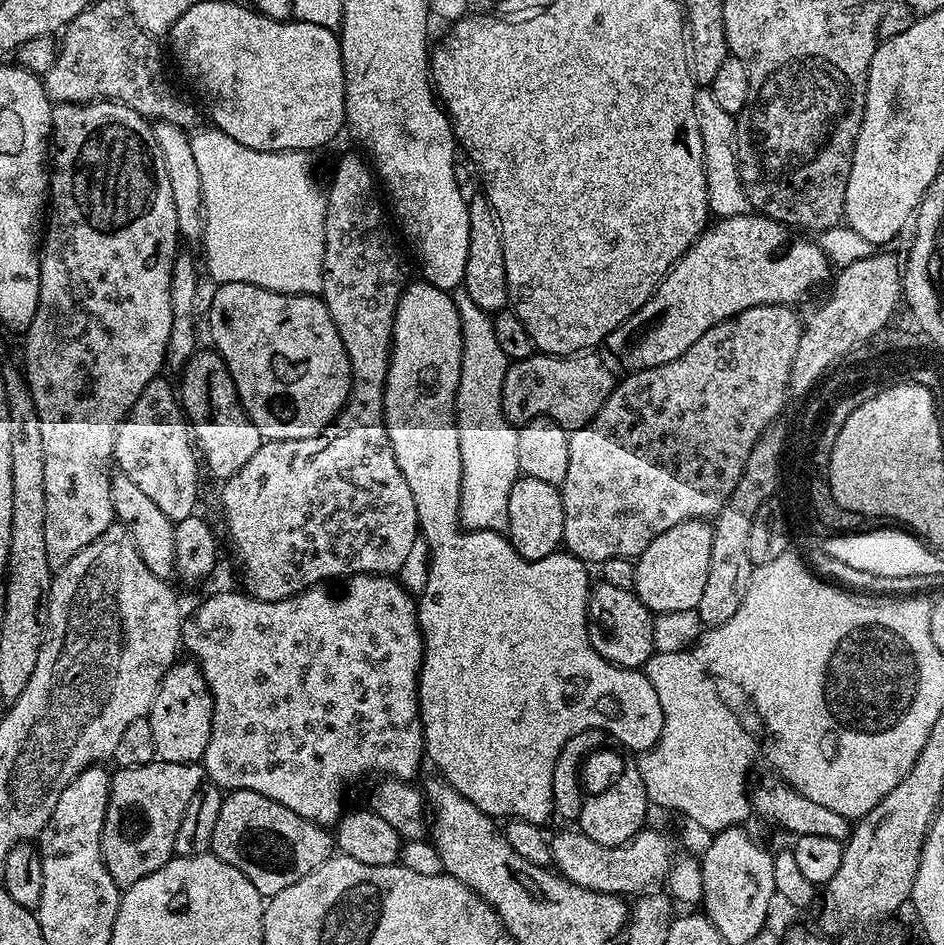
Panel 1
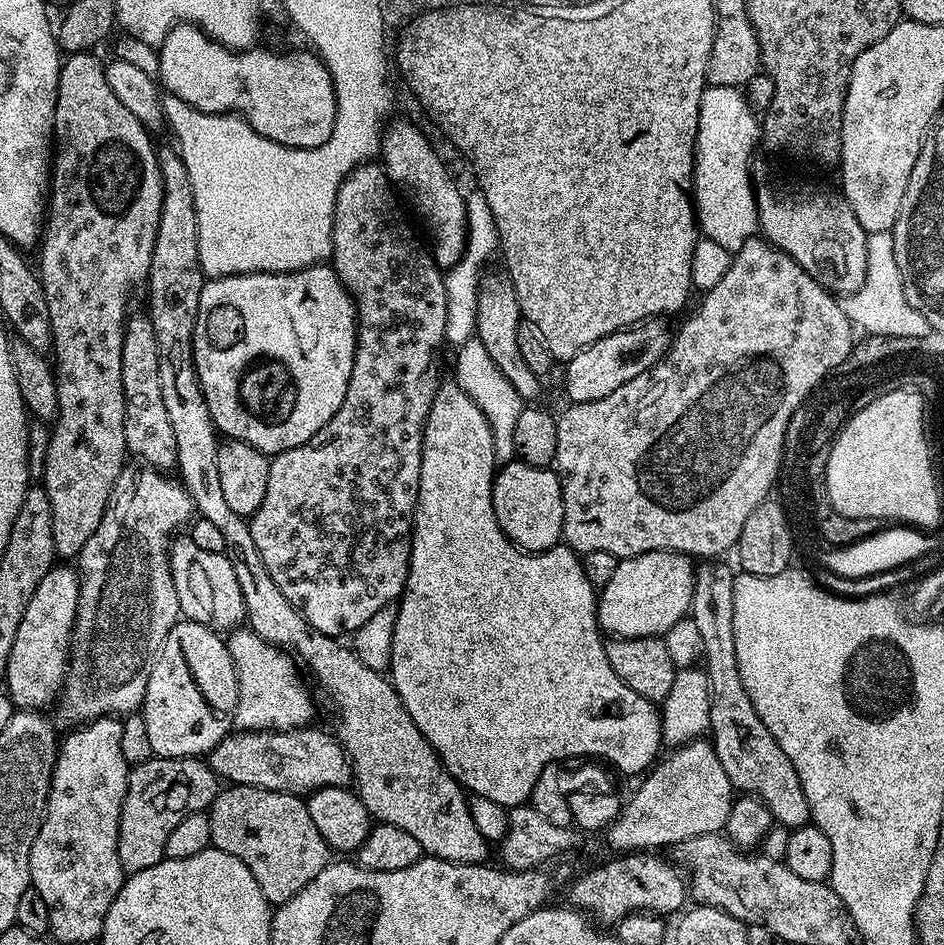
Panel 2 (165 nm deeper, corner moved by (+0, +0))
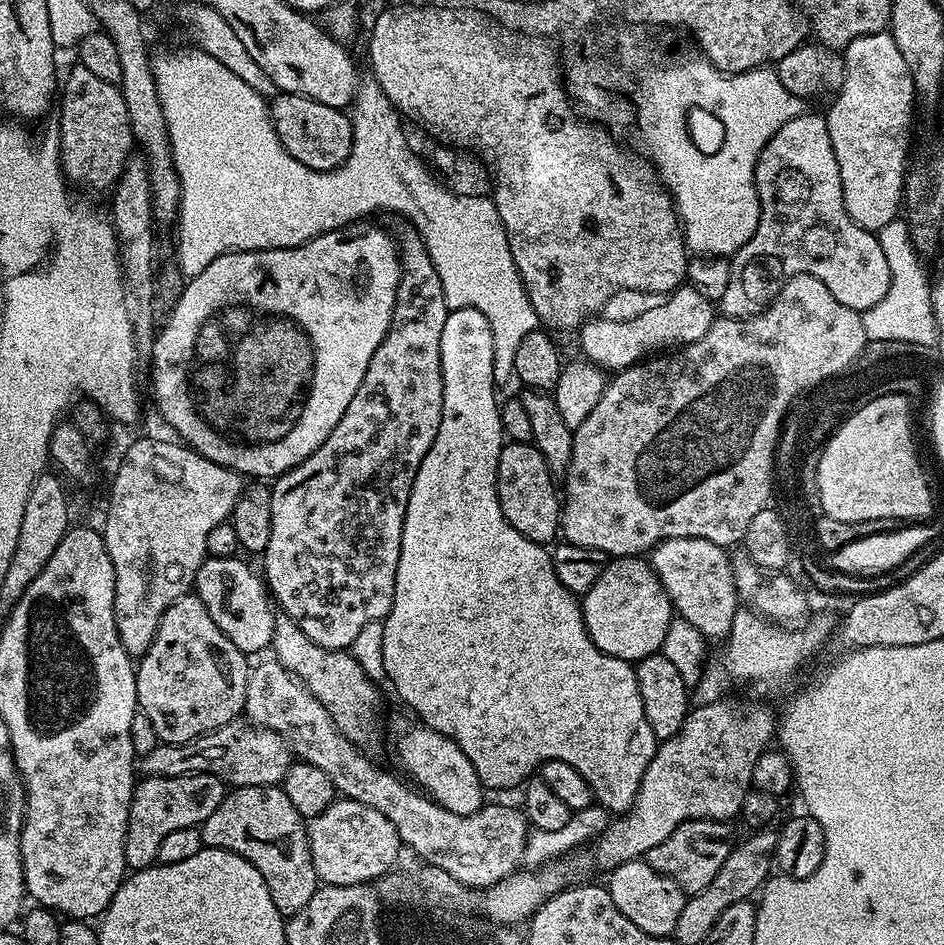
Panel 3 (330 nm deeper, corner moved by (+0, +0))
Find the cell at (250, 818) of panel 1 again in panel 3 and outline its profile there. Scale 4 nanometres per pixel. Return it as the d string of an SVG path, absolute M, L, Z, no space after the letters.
M283 787L232 788L225 795L218 810L214 810L214 814L210 814L210 818L206 818L204 823L199 825L199 830L204 847L230 850L234 854L246 858L246 862L250 862L250 866L254 866L254 870L258 870L258 874L262 874L262 878L270 890L270 898L274 898L274 906L278 906L281 916L287 918L298 914L298 910L302 910L302 906L306 906L306 902L310 902L310 898L314 898L318 881L314 862L310 858L308 826L305 817L300 816L298 810L294 810L294 802L290 802L290 798L286 798Z

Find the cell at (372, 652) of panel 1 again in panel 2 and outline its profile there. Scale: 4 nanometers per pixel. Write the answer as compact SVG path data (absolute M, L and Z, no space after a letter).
M247 626L237 627L227 637L226 643L238 678L240 697L232 723L239 731L289 732L292 728L309 727L315 721L312 720L316 716L313 689L307 679L304 681L300 677L297 661L285 649L266 643Z

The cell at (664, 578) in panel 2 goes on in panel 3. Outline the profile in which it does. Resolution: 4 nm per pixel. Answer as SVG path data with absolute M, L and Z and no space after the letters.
M617 556L609 559L598 582L582 598L584 625L598 650L619 660L635 662L663 649L674 609L658 574L647 559Z

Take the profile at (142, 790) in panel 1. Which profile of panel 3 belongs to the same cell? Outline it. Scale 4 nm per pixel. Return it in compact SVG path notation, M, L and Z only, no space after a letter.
M144 776L132 790L124 863L129 869L150 868L157 863L162 838L174 830L195 828L204 823L226 795L226 785L217 776Z

